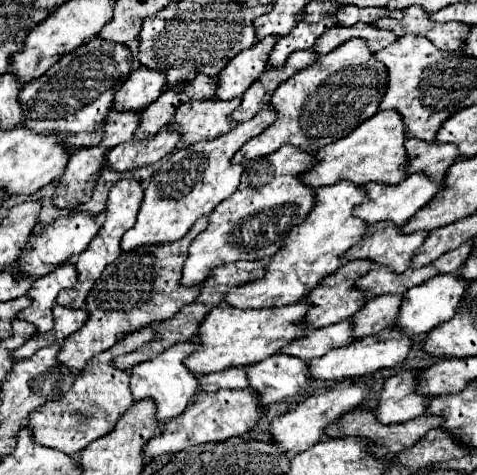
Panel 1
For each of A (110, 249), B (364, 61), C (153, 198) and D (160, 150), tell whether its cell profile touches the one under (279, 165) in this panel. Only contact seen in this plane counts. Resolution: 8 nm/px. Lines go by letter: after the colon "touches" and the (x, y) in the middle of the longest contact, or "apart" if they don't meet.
A: apart
B: touches (277, 150)
C: touches (232, 193)
D: apart

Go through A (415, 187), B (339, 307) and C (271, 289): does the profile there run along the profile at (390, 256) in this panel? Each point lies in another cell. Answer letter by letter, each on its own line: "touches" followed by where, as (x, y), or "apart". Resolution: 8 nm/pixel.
A: touches (385, 222)
B: touches (363, 259)
C: touches (356, 243)

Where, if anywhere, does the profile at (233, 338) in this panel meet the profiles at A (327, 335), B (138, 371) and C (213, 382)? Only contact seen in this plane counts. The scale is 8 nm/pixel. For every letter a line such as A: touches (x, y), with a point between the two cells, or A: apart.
A: touches (293, 340)
B: touches (189, 355)
C: touches (220, 370)

